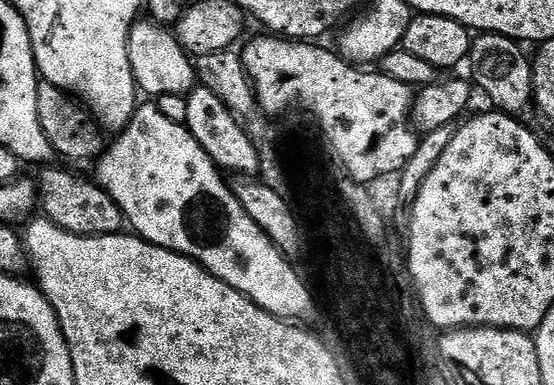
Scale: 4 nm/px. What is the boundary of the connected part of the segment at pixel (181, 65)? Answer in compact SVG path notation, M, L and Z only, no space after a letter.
M140 18L133 24L129 32L128 53L130 54L130 70L136 79L136 87L143 95L144 92L148 95L145 97L187 97L188 93L197 87L198 77L193 57L189 56L184 47L178 43L175 31L151 19Z

